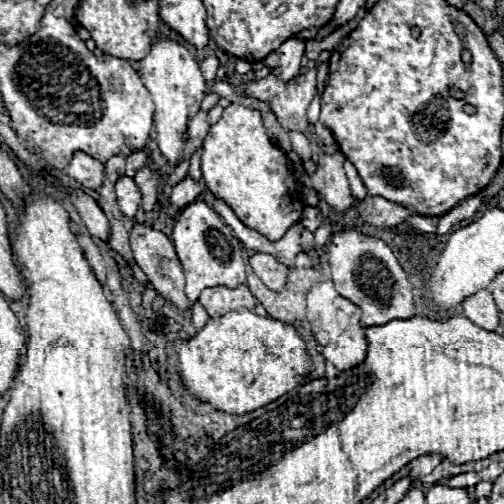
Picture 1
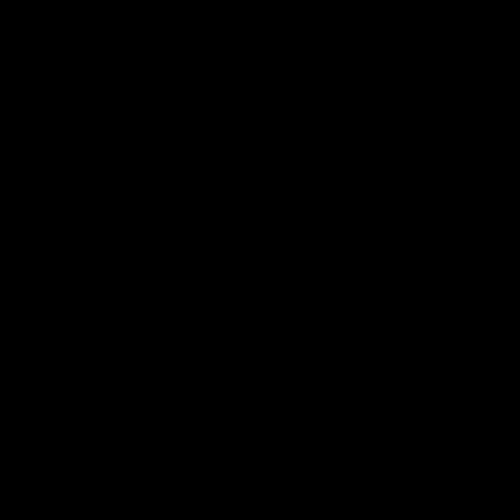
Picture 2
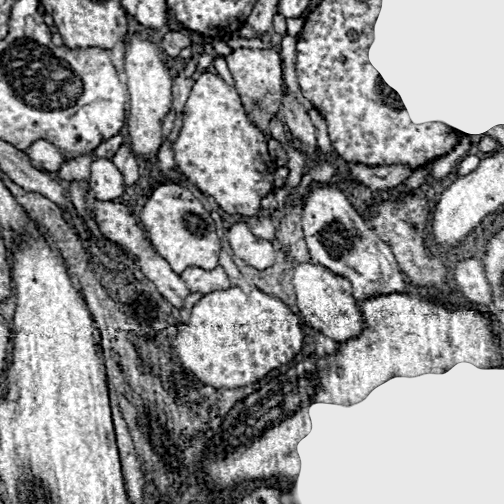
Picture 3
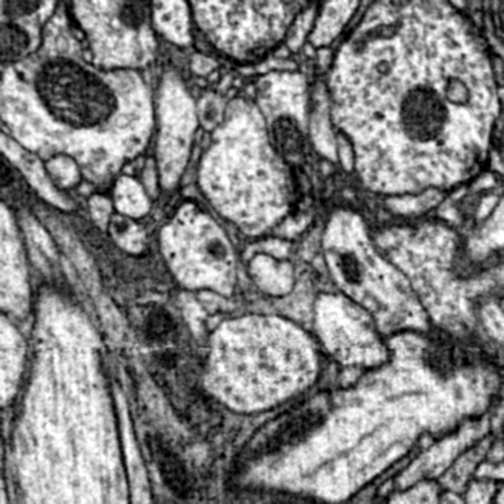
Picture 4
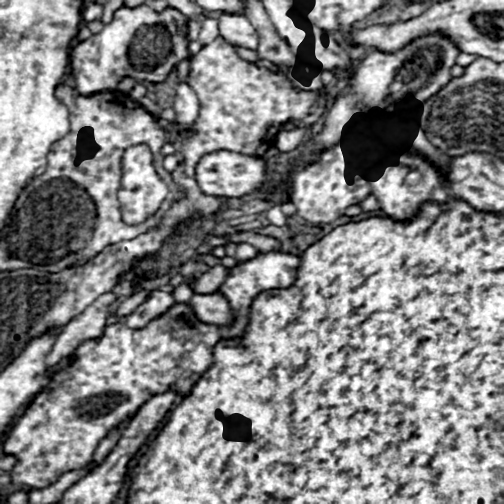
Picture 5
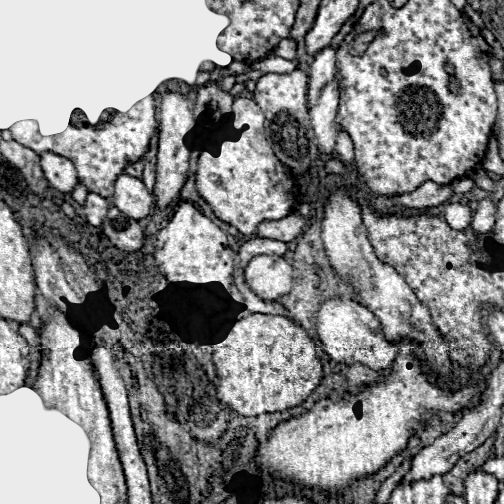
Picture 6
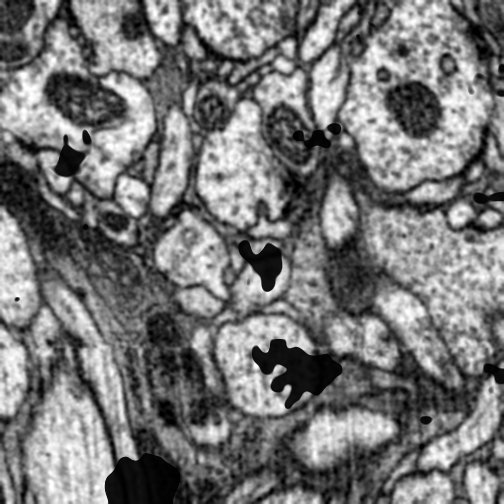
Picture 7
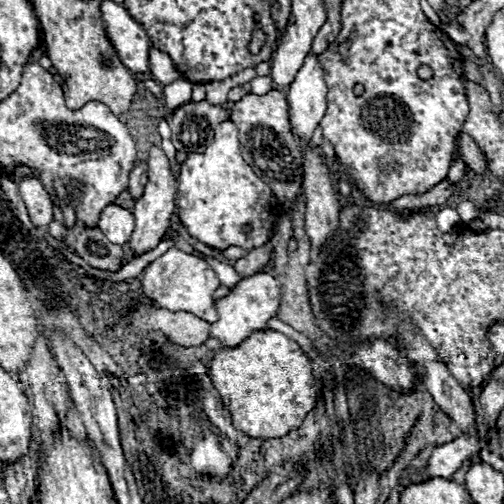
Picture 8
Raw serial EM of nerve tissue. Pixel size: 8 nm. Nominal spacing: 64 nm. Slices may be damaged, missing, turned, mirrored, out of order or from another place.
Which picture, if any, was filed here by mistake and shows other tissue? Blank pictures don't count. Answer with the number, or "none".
5

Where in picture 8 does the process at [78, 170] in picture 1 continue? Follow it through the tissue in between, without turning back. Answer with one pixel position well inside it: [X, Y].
[40, 205]

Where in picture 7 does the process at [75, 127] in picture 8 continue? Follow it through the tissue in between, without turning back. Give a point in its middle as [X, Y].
[101, 125]

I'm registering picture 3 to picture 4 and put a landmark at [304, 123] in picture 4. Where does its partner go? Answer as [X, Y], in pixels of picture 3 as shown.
[276, 96]

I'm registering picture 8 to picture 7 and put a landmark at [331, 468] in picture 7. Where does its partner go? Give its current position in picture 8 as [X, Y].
[333, 484]

